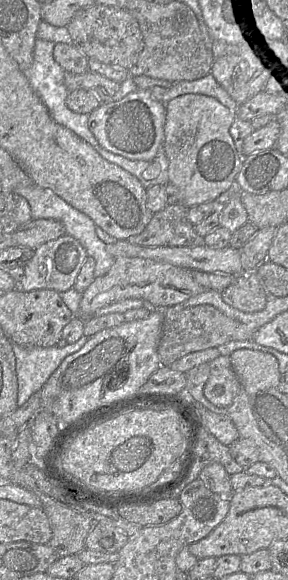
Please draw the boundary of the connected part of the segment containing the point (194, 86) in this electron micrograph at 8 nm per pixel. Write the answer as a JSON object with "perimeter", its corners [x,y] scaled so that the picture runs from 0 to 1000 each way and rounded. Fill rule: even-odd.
{"perimeter":[[[733,128],[670,138],[601,141],[569,166],[569,181],[580,176],[642,162],[698,162],[753,171],[771,181],[795,188],[802,195],[823,198],[830,179],[753,143]]]}

